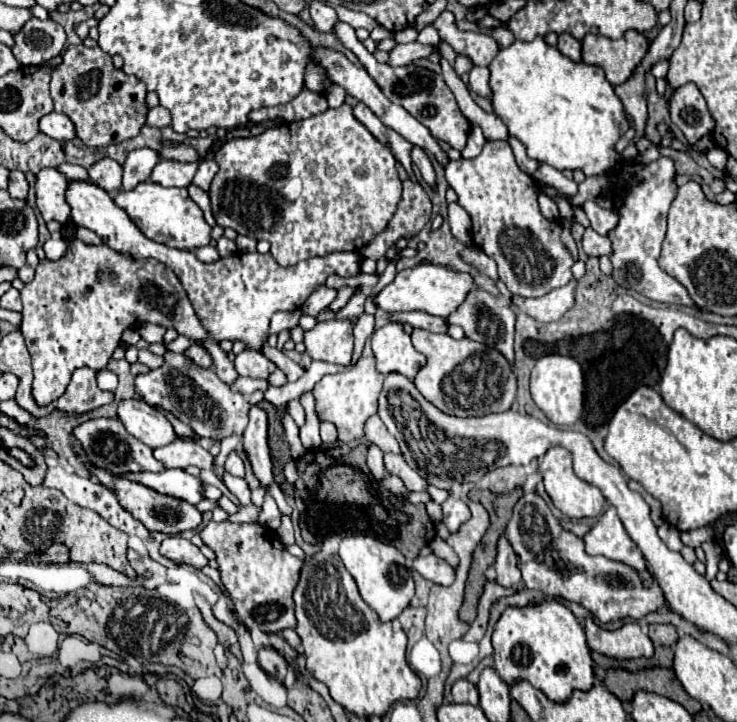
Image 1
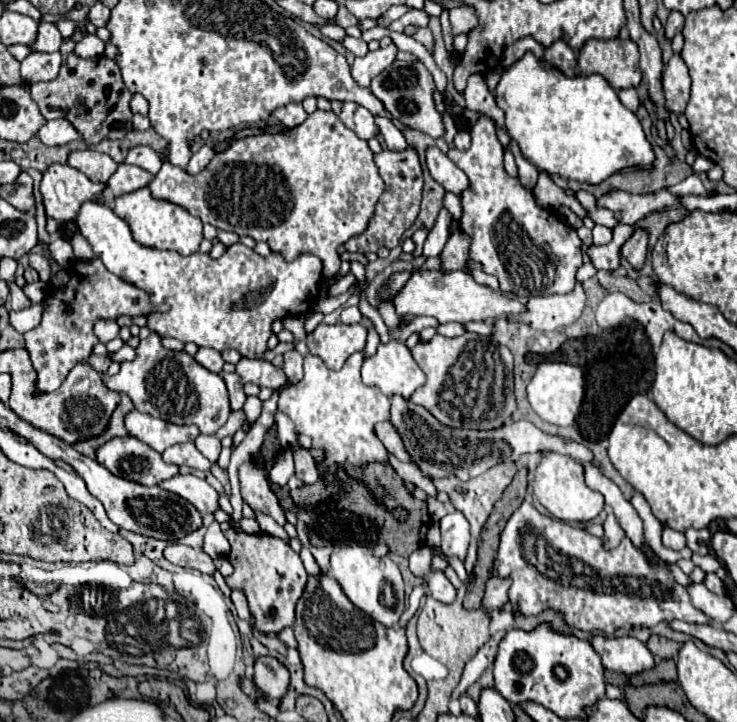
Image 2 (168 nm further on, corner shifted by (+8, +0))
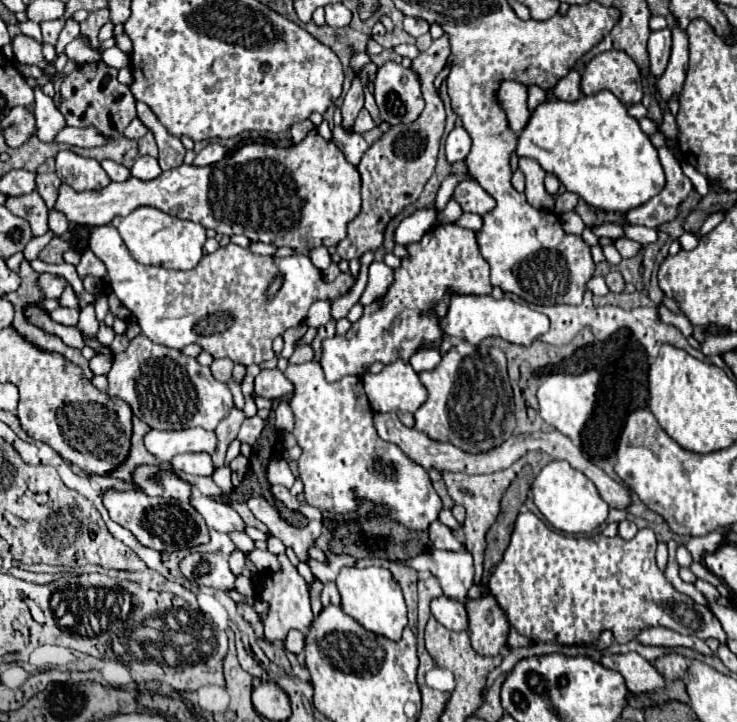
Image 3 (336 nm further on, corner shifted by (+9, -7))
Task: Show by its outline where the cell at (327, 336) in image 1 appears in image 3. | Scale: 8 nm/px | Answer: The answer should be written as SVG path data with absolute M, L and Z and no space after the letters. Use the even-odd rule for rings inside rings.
M442 224L432 228L420 242L406 246L410 260L402 260L402 266L394 270L394 284L388 294L364 308L364 316L352 324L344 336L326 338L322 342L322 368L328 382L336 382L348 374L362 376L366 364L382 362L390 364L396 358L410 360L414 350L424 340L440 342L442 330L438 328L438 316L446 312L446 288L458 294L490 294L490 272L482 258L472 230L456 224ZM438 306L436 316L426 316L426 308Z

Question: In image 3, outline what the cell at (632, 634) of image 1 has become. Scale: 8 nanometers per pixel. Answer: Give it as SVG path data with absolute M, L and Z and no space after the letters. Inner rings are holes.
M638 652L604 654L600 664L604 668L620 672L626 682L626 688L634 694L640 694L640 692L650 694L664 686L664 676L648 660L644 660Z

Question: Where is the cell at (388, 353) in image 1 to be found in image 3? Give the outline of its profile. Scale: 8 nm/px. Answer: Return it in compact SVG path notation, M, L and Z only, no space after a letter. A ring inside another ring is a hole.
M394 360L390 364L386 364L382 368L382 372L362 376L362 382L364 382L366 396L370 400L370 406L376 412L396 412L398 418L402 420L402 424L414 426L414 412L426 402L428 392L410 364L406 364L404 360Z

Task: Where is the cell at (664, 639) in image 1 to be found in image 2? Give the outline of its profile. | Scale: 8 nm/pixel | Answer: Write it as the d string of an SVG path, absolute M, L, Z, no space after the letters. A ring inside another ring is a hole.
M653 635L653 637L647 641L647 649L649 649L655 657L659 657L659 659L673 659L673 657L677 657L681 645L675 643L675 641L669 641L669 639L665 639L665 637Z

